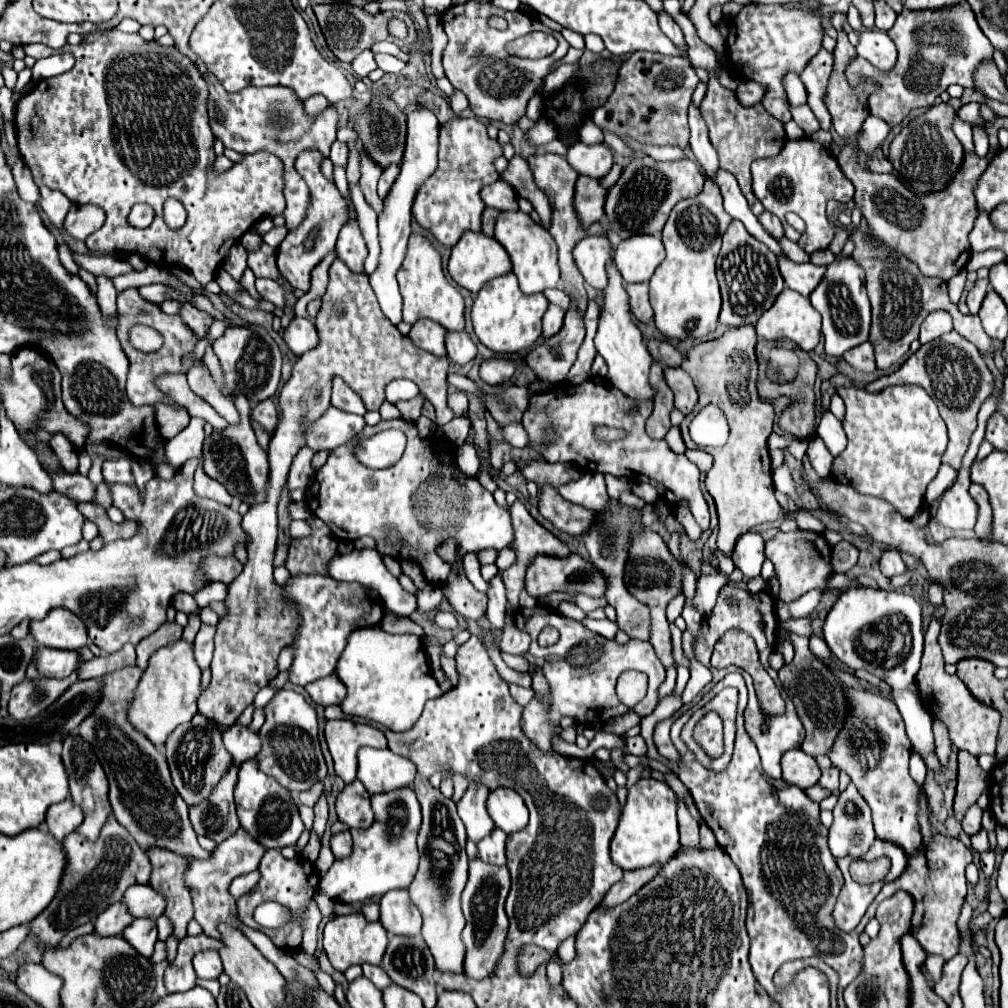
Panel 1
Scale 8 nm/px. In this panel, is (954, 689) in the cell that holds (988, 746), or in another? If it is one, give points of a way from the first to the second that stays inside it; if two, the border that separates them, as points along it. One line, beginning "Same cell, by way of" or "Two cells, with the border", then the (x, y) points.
Same cell, by way of (966, 707)

